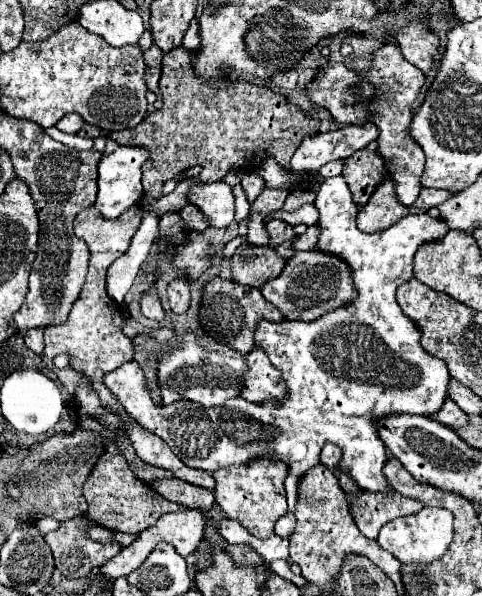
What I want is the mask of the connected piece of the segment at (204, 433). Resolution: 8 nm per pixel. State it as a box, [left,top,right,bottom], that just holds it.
[105,175,451,511]

